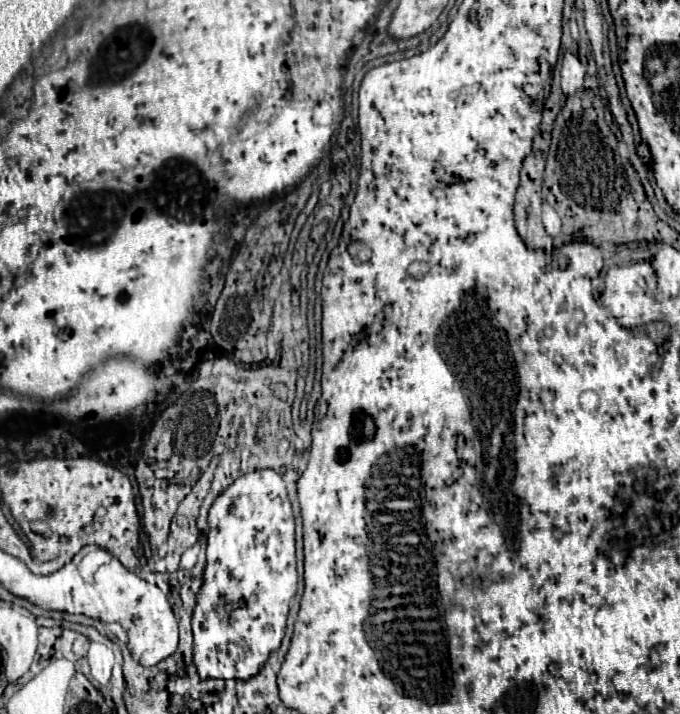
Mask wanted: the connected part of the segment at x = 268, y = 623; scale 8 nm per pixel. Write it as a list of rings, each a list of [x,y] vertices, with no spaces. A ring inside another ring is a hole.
[[[255,470],[237,478],[211,506],[207,533],[207,566],[203,584],[197,596],[193,614],[195,650],[193,660],[201,678],[237,678],[243,680],[243,650],[245,650],[245,680],[255,676],[269,654],[281,646],[285,634],[285,620],[289,602],[297,592],[295,522],[291,502],[287,498],[285,482],[275,470]],[[245,601],[243,608],[236,609],[227,621],[217,614],[217,606]]]

